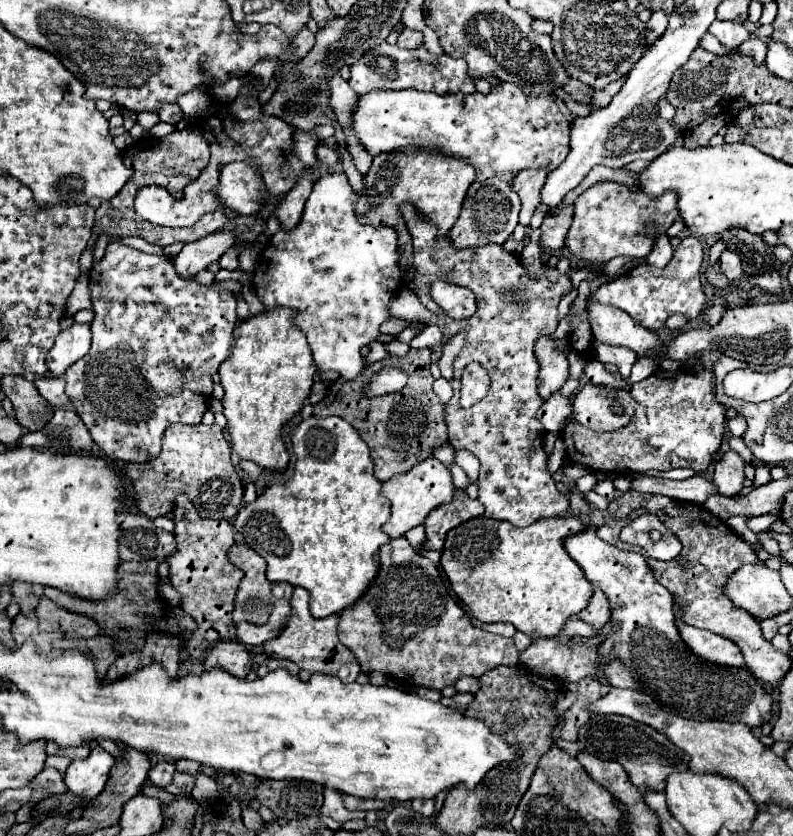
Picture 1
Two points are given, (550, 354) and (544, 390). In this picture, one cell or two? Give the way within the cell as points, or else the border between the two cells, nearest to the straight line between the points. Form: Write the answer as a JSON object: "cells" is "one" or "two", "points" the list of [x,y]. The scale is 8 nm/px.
{"cells":"one","points":[[559,372]]}

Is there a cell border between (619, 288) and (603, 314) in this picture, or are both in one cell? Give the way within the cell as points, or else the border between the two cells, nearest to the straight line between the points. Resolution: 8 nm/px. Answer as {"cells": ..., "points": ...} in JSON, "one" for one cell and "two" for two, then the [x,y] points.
{"cells":"two","points":[[588,301],[597,301],[618,307],[618,309],[625,311],[632,317],[636,323],[654,332]]}

